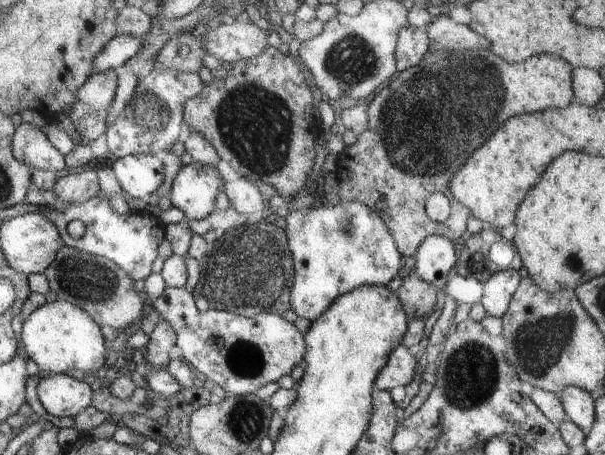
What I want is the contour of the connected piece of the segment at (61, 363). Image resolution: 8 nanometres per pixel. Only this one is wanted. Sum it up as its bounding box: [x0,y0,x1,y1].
[20,300,106,374]

